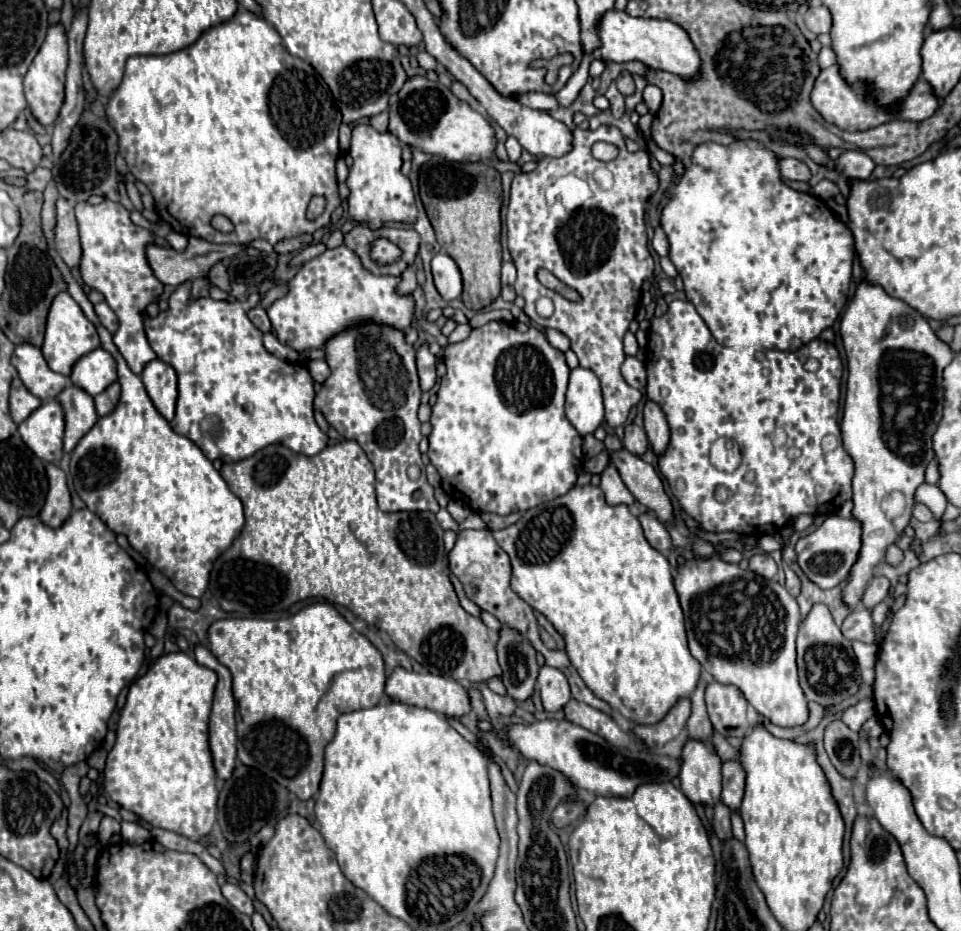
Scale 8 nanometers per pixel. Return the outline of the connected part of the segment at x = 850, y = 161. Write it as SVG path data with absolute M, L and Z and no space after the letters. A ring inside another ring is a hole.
M844 151L836 161L836 171L852 181L868 181L874 171L874 161L864 151Z

